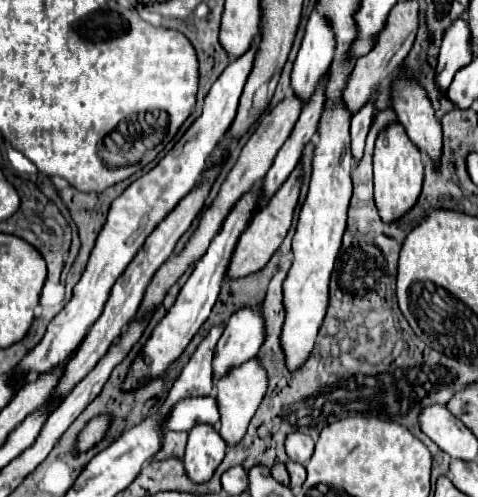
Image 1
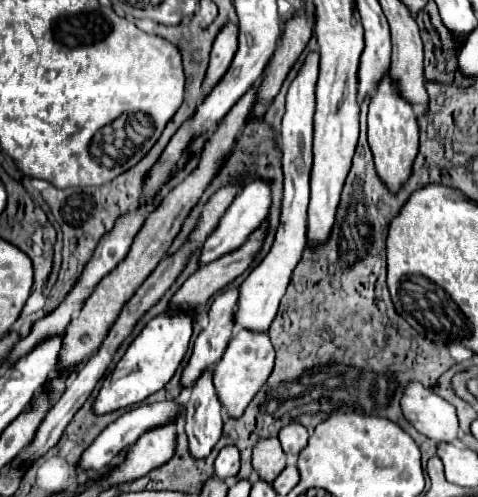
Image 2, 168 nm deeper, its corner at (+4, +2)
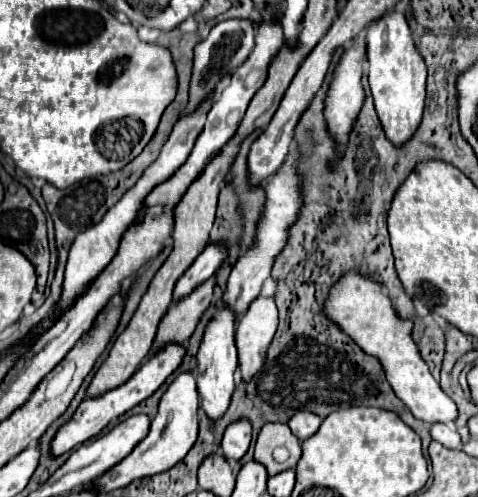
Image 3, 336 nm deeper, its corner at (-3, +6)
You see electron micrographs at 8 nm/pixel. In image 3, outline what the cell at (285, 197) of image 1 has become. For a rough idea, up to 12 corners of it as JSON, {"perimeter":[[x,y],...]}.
{"perimeter":[[216,276],[170,304],[152,352],[186,342],[210,306]]}

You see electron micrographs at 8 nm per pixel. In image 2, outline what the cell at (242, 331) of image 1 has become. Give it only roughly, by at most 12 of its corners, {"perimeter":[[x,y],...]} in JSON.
{"perimeter":[[319,52],[287,92],[275,242],[239,290],[235,322],[269,330],[307,246]]}

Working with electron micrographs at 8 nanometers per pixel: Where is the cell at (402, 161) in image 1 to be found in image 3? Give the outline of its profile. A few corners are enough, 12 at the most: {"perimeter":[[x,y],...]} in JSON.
{"perimeter":[[400,10],[366,30],[368,80],[388,140],[420,126],[426,66]]}

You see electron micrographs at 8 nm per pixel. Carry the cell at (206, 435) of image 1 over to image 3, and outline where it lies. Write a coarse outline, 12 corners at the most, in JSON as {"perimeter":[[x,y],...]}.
{"perimeter":[[220,306],[198,356],[200,408],[216,422],[238,366],[236,318]]}

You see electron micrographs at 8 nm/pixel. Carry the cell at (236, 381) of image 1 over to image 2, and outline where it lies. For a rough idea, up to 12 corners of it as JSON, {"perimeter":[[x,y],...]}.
{"perimeter":[[235,330],[213,374],[231,418],[273,370],[267,332]]}

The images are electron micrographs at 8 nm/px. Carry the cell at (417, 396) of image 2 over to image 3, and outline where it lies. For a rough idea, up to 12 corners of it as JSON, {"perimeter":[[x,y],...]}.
{"perimeter":[[344,274],[326,312],[426,424],[458,406],[380,284]]}

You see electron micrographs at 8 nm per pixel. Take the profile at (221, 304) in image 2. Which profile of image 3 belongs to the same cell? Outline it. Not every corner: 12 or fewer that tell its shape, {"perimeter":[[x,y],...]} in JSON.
{"perimeter":[[296,152],[268,180],[256,244],[230,272],[236,318],[260,296],[300,208]]}

